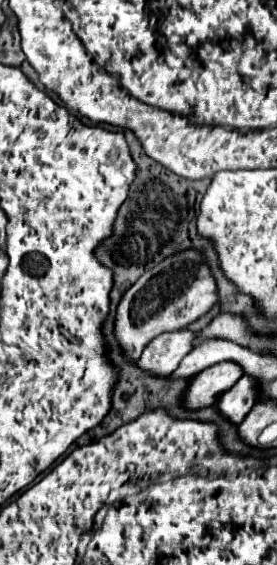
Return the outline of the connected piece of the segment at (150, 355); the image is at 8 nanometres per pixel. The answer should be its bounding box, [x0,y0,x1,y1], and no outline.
[138,331,194,377]

